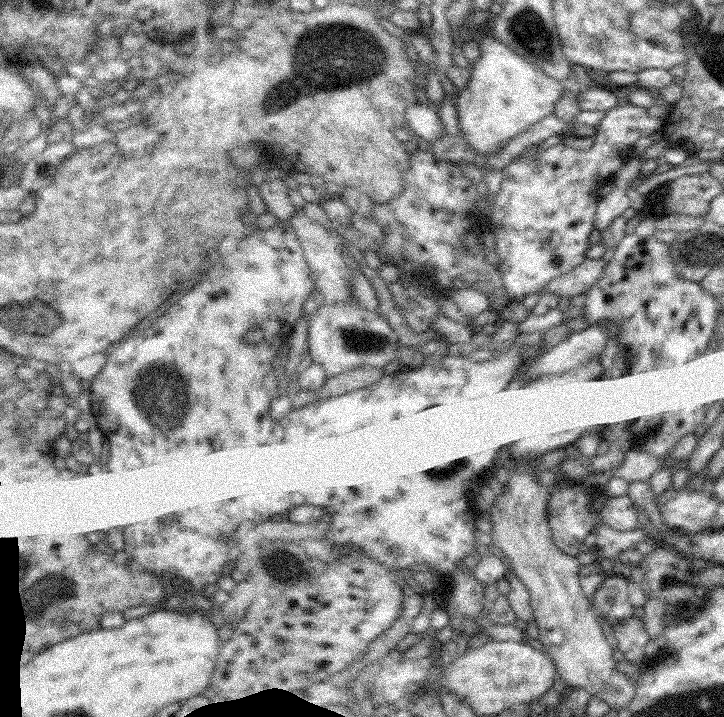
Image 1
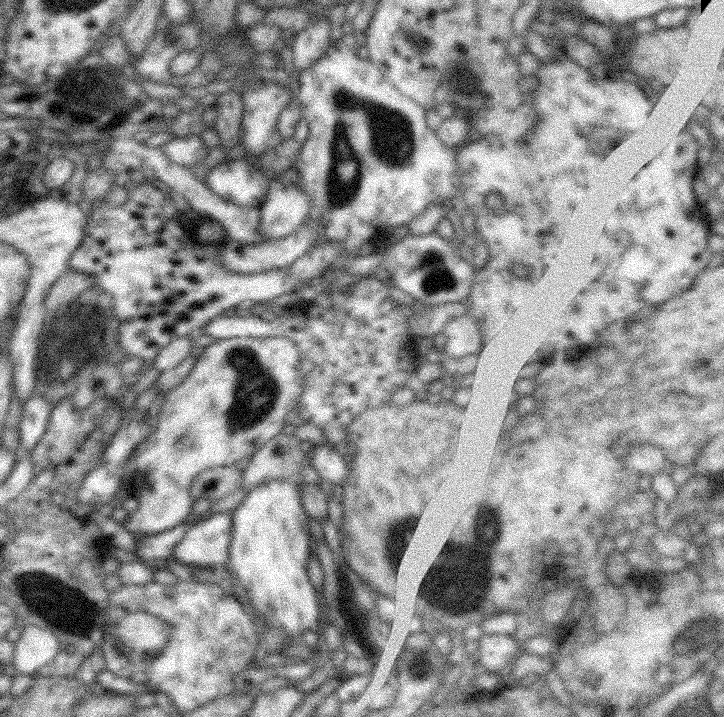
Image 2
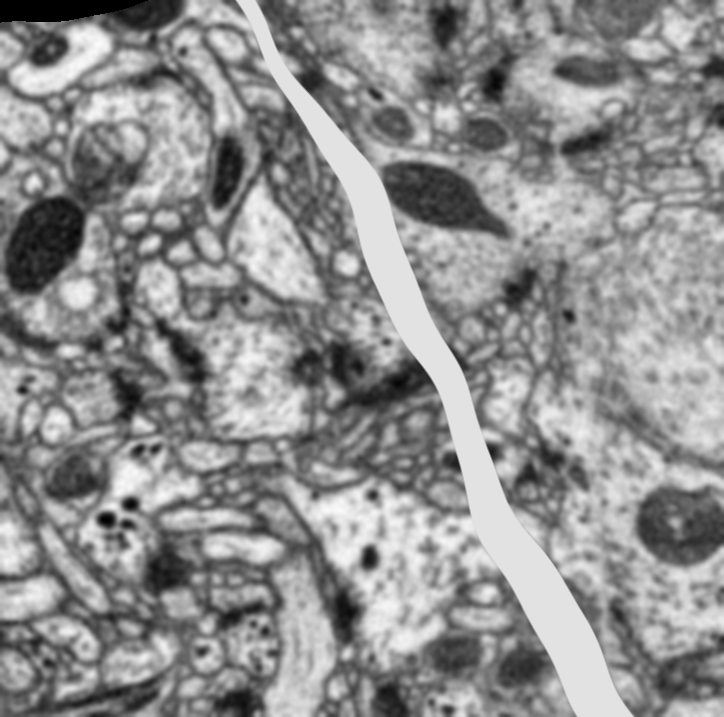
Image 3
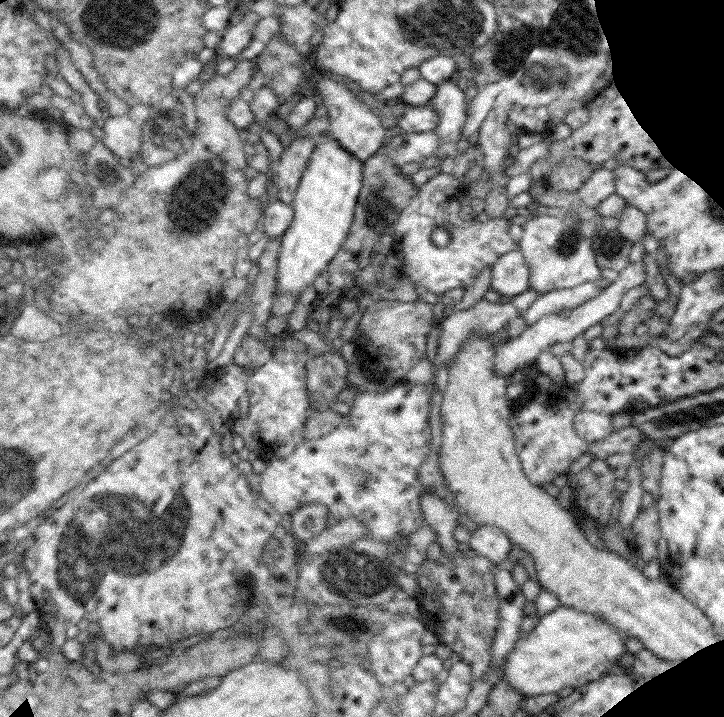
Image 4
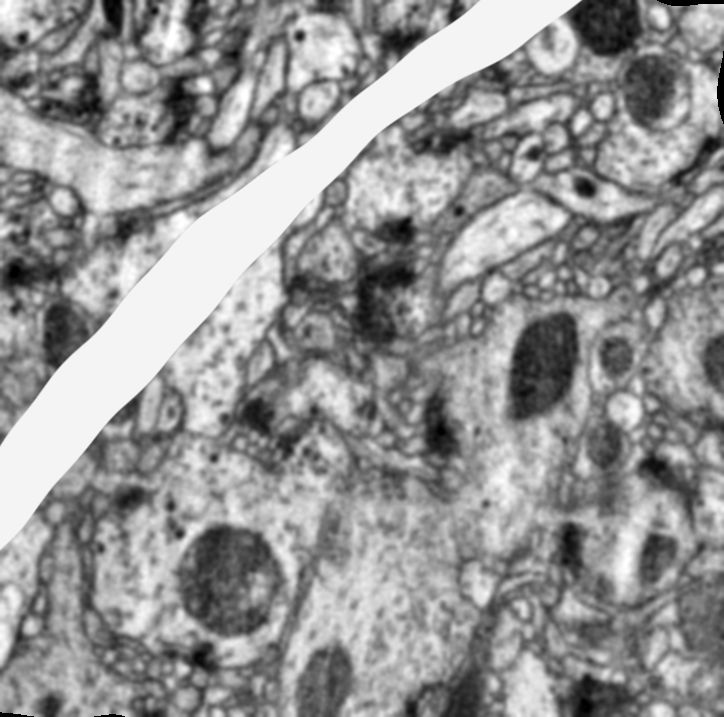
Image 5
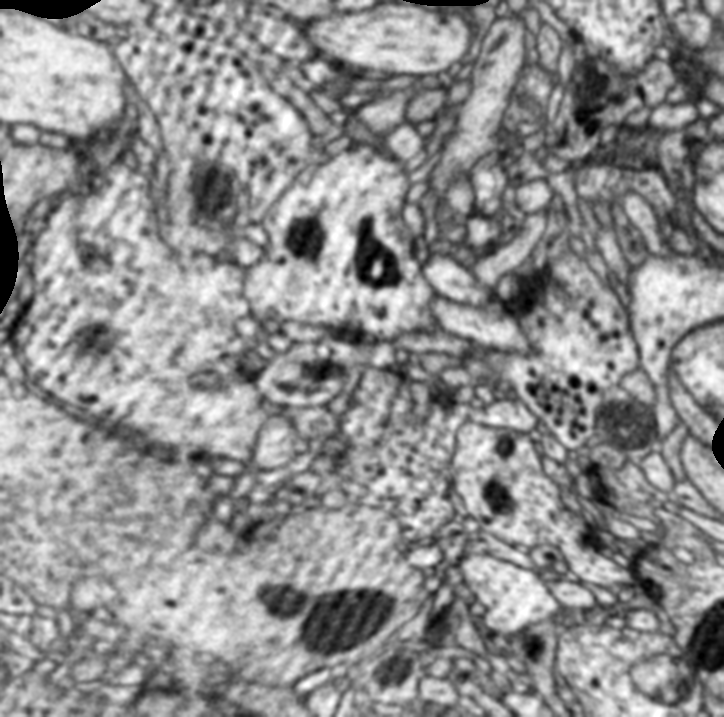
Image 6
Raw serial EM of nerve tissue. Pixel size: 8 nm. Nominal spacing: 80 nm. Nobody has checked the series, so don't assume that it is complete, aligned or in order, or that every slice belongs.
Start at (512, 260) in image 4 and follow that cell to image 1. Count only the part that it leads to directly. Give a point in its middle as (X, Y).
(581, 278)

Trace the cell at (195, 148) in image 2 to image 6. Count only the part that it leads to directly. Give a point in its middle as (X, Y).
(532, 198)

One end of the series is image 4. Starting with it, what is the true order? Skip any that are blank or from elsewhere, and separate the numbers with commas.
4, 5, 3, 1, 6, 2

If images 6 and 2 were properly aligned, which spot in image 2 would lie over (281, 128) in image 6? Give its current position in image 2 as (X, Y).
(388, 25)

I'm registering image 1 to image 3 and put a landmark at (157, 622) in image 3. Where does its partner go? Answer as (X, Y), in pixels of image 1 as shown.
(667, 470)

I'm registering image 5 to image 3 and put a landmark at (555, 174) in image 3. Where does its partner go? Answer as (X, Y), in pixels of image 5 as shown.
(547, 512)

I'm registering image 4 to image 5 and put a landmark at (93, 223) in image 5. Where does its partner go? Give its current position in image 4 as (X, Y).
(453, 522)

